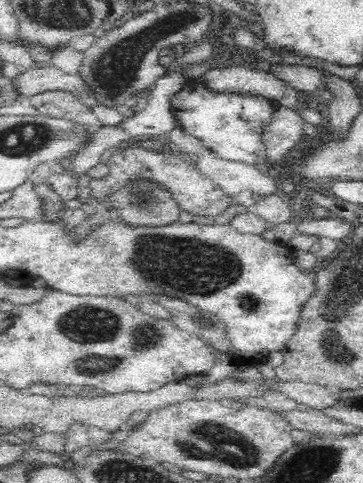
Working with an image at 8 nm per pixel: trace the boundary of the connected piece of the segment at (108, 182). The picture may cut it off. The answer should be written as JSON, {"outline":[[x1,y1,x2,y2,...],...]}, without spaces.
{"outline":[[136,143,127,144,109,157,107,165,110,171,104,177,92,179,89,183,90,194,99,204,103,203,102,197,106,193,113,192,115,188,121,188,121,184,125,184,125,180,135,176,145,176,152,178,152,180,160,181,166,188,171,189,173,196,179,201,182,210,192,215,217,216,217,214,221,214,229,204,233,204,235,201,235,199,227,197,221,187,197,170,197,167,193,166,188,157,172,149,159,154,155,151,144,150]]}

